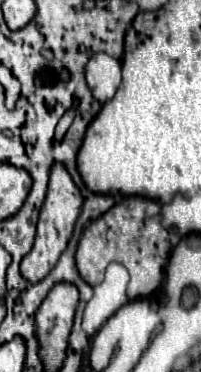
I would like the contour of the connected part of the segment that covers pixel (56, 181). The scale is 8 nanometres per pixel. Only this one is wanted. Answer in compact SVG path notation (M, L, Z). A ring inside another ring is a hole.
M54 164L52 168L52 174L50 174L50 182L48 182L48 192L46 192L46 200L44 200L44 206L40 210L40 218L38 218L38 232L36 232L36 242L32 246L32 250L22 258L20 262L20 272L22 276L36 284L40 282L58 262L60 254L66 250L68 246L68 240L72 236L72 230L74 230L74 222L80 214L80 208L82 208L82 196L80 196L80 190L76 188L76 184L72 182L70 174L64 170L64 166L60 164Z

